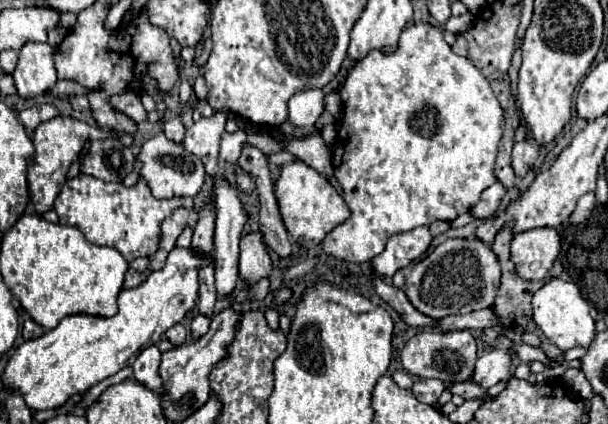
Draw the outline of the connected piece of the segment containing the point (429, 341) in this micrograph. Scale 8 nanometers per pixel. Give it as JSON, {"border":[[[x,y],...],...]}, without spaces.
{"border":[[[421,331],[413,335],[401,351],[401,365],[405,367],[405,371],[423,379],[441,379],[443,383],[469,381],[475,361],[477,343],[469,331]]]}

